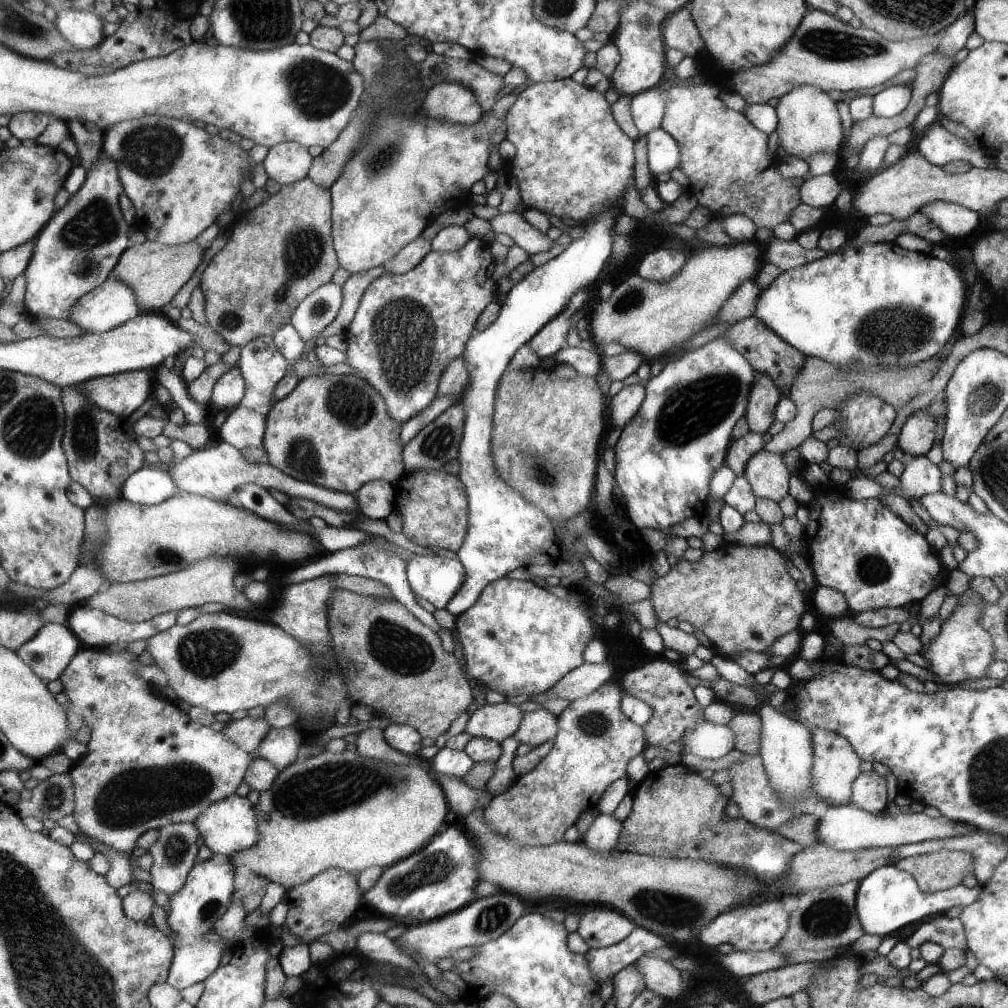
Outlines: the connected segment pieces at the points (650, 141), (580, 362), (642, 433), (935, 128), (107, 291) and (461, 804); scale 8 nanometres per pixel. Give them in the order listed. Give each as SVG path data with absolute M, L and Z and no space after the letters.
M661 126L646 134L647 157L653 177L680 167L680 147L677 140Z
M562 346L551 356L556 365L573 366L579 374L589 377L598 376L603 368L602 353L594 349Z
M719 336L717 339L713 339L699 348L687 350L680 358L670 360L660 374L650 377L647 382L643 383L647 391L646 400L643 402L643 406L639 412L636 413L636 416L632 417L631 421L622 429L622 434L620 434L614 446L615 471L613 472L615 481L621 488L625 498L625 514L633 523L636 523L638 529L655 528L666 533L666 530L672 525L682 523L688 517L702 515L704 500L706 500L706 496L709 496L710 479L722 464L725 464L724 460L727 460L726 452L728 452L728 446L730 446L732 428L740 420L740 416L744 416L747 412L747 398L750 396L756 376L758 376L758 370L752 366L752 362L744 358L742 352L734 346L734 343L730 339Z
M939 120L926 126L925 134L918 142L918 150L937 167L943 167L950 161L962 159L969 162L971 166L978 168L990 168L992 161L984 156L982 150L972 150L968 147L964 140L953 136L946 130Z
M110 278L101 287L83 296L69 321L85 327L90 333L105 333L126 324L140 313L136 291L121 279Z
M433 770L436 778L443 783L452 810L457 816L468 816L472 810L484 807L492 800L493 796L487 790L474 790L462 779L442 774Z

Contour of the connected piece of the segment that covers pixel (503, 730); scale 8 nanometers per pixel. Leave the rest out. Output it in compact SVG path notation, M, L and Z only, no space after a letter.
M508 701L496 705L486 703L481 708L470 711L470 718L464 732L472 737L494 739L502 744L520 728L523 714L518 705Z

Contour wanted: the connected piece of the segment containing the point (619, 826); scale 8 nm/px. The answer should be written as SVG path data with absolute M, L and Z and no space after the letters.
M600 813L583 834L582 842L594 850L606 850L623 830L623 817L617 813Z

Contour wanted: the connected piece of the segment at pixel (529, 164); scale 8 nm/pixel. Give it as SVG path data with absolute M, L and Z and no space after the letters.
M571 78L532 84L518 95L505 121L508 123L508 140L516 147L516 157L503 168L518 180L525 207L585 223L604 211L604 206L609 203L624 200L620 196L634 178L634 142L614 122L604 93Z

